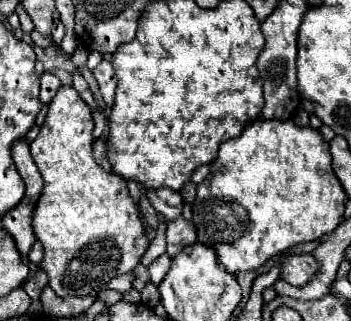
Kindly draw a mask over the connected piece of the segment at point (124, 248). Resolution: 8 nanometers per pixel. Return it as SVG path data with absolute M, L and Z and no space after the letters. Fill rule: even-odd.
M60 86L58 94L48 106L40 134L34 142L30 142L32 158L44 178L44 188L32 214L32 228L36 240L40 240L44 246L44 258L40 266L48 274L48 286L62 298L88 296L114 276L132 272L150 246L148 230L134 198L128 192L128 182L112 172L104 172L92 158L92 130L94 120L88 104L72 86Z

